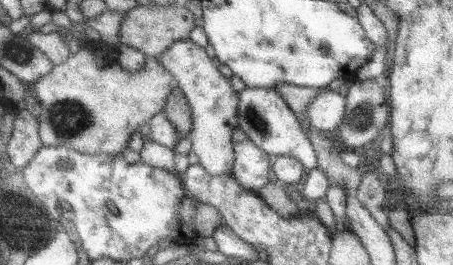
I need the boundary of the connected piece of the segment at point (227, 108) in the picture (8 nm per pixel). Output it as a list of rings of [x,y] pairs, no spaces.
[[[188,40],[174,42],[164,53],[158,57],[160,65],[175,79],[178,88],[182,91],[190,109],[191,109],[191,130],[188,132],[191,138],[190,156],[196,160],[209,175],[217,176],[231,173],[234,160],[234,151],[232,149],[231,135],[238,128],[237,126],[237,101],[238,93],[235,92],[229,80],[225,79],[219,72],[218,64],[215,60],[209,59],[205,48],[198,47],[195,43]]]

